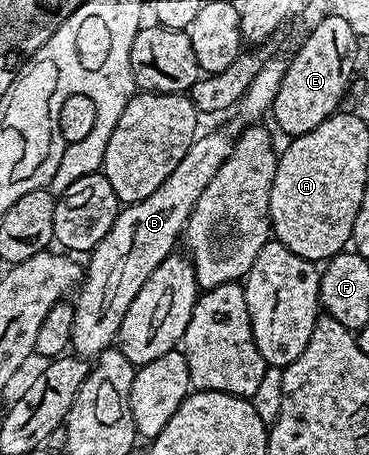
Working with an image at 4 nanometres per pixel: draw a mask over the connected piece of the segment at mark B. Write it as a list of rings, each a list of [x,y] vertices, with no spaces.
[[[281,57],[268,60],[236,103],[237,119],[215,128],[214,131],[207,132],[206,135],[205,132],[198,134],[191,149],[187,149],[187,153],[183,153],[183,161],[179,161],[179,165],[175,165],[171,177],[167,177],[167,181],[163,181],[163,185],[159,185],[159,189],[155,189],[155,193],[151,193],[151,197],[143,197],[143,201],[122,206],[118,210],[115,225],[111,225],[107,237],[103,237],[103,241],[99,241],[99,245],[94,247],[88,256],[88,259],[90,258],[89,267],[87,263],[79,290],[76,292],[78,295],[73,303],[75,325],[73,326],[73,342],[71,344],[72,350],[76,354],[82,357],[96,357],[117,343],[117,334],[123,325],[123,317],[127,313],[127,309],[131,309],[131,301],[135,301],[135,293],[139,293],[139,289],[143,289],[143,281],[147,281],[147,277],[151,277],[151,273],[155,273],[155,269],[159,269],[161,262],[168,255],[174,254],[176,247],[173,246],[176,243],[178,246],[179,240],[182,238],[187,221],[195,209],[195,201],[199,201],[199,197],[203,197],[203,189],[209,184],[211,177],[215,177],[215,173],[219,173],[223,161],[231,155],[231,149],[237,144],[241,132],[245,130],[247,125],[260,124],[261,118],[264,115],[266,118],[272,112],[275,93],[279,93],[279,85],[283,85],[285,64],[286,60]]]

